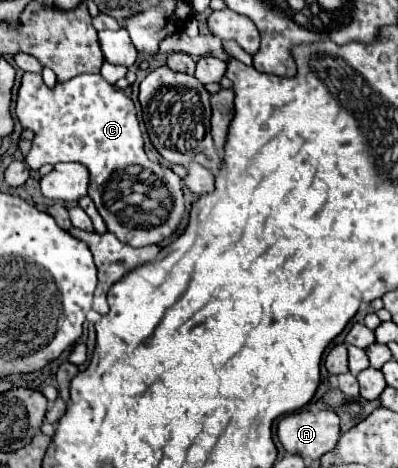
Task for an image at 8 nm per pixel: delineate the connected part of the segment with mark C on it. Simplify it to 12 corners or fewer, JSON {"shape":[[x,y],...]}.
{"shape":[[24,73],[26,163],[82,163],[108,231],[162,243],[182,179],[146,157],[132,99]]}

